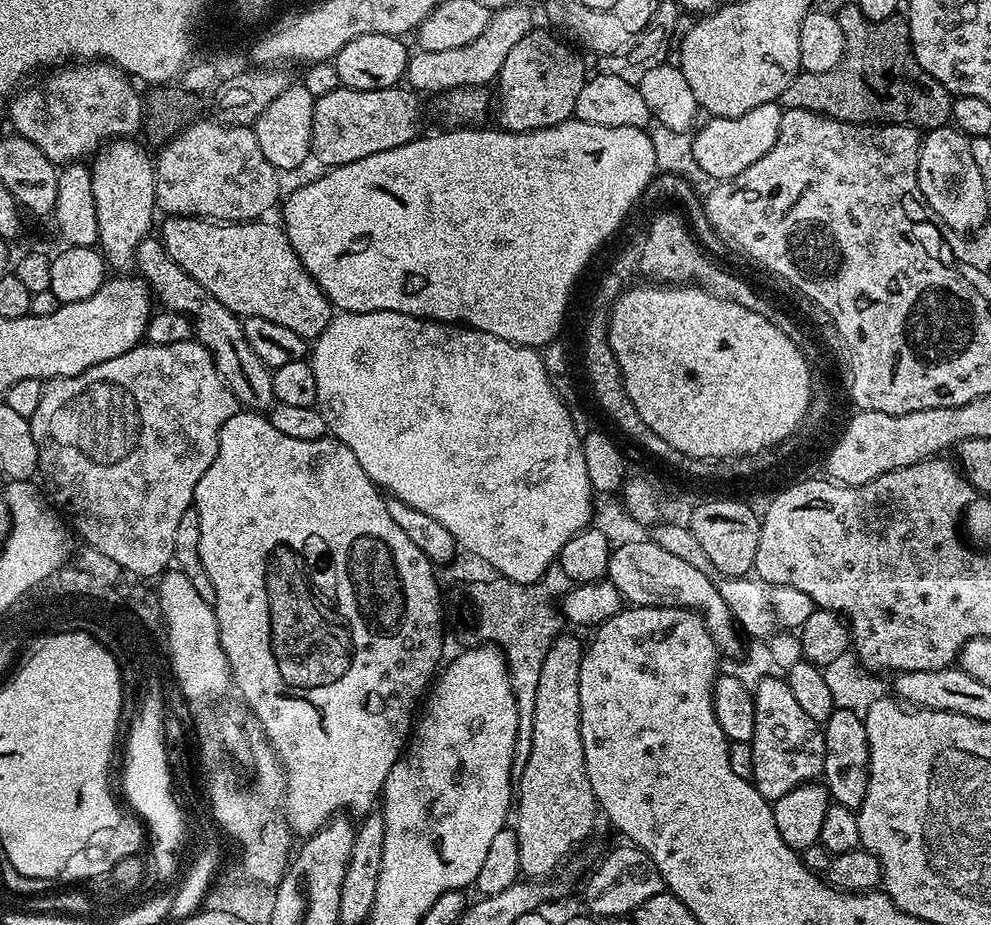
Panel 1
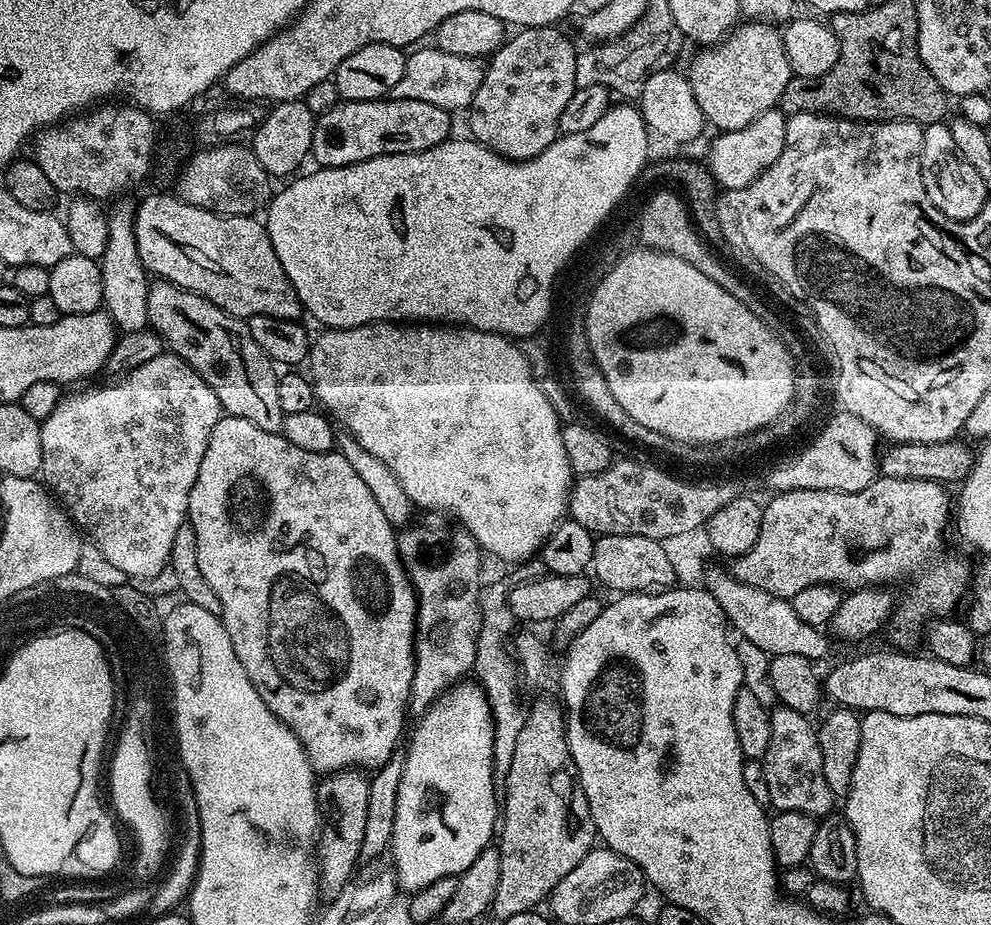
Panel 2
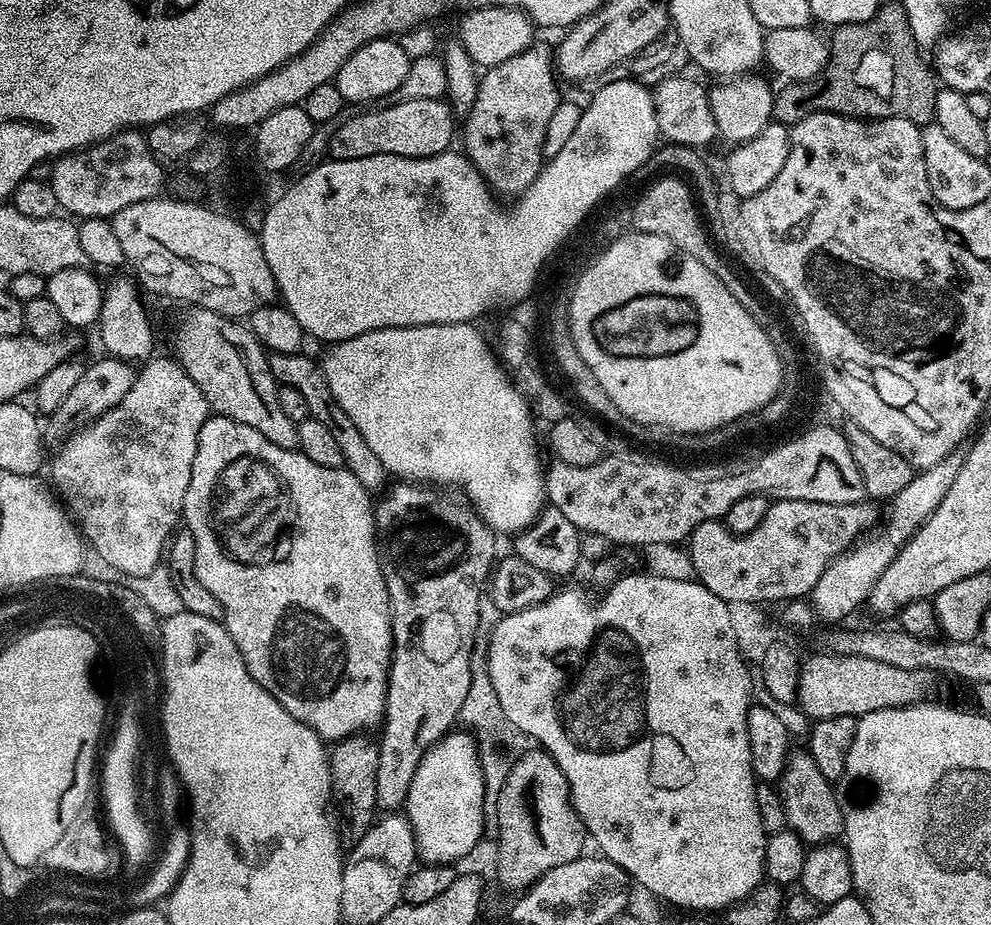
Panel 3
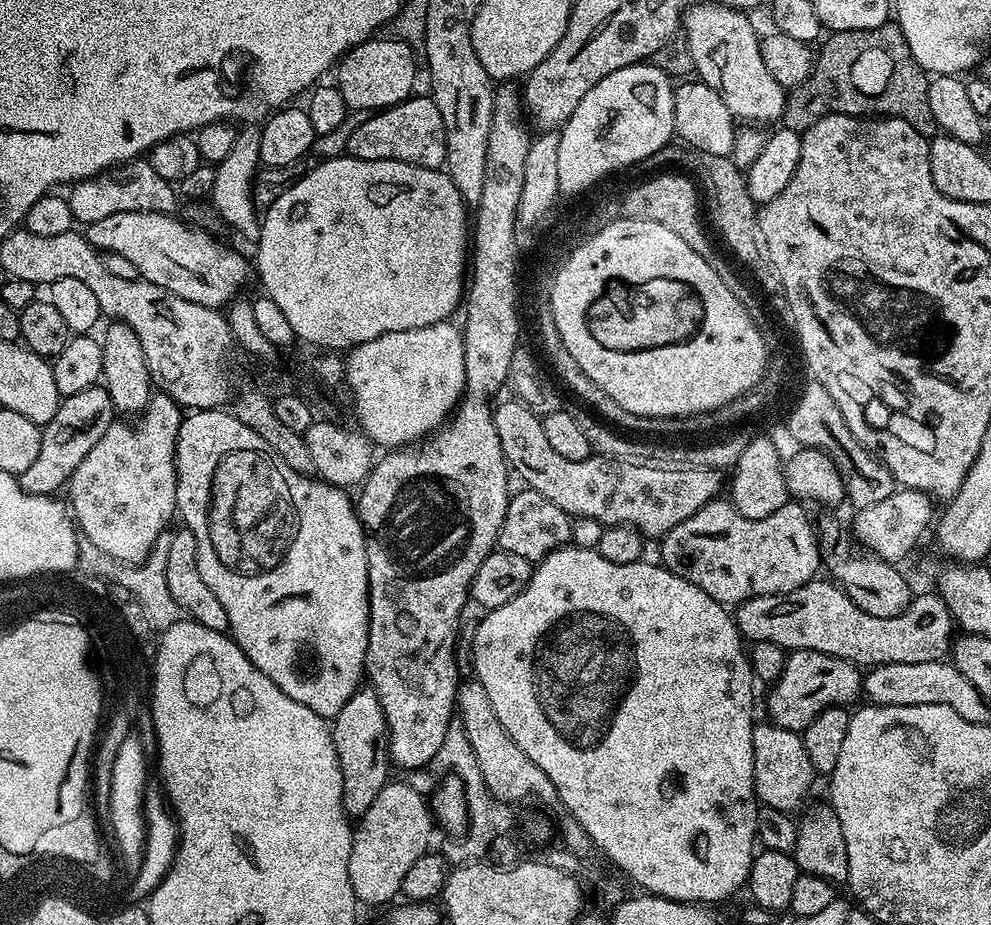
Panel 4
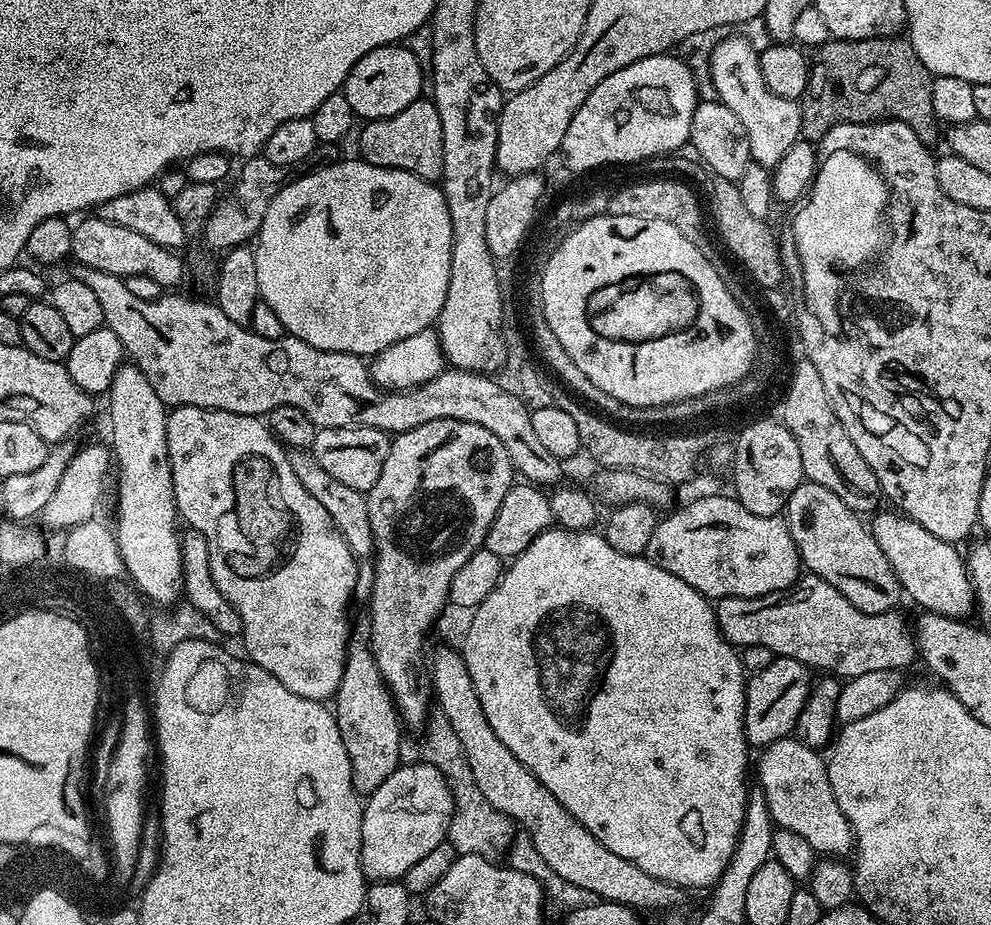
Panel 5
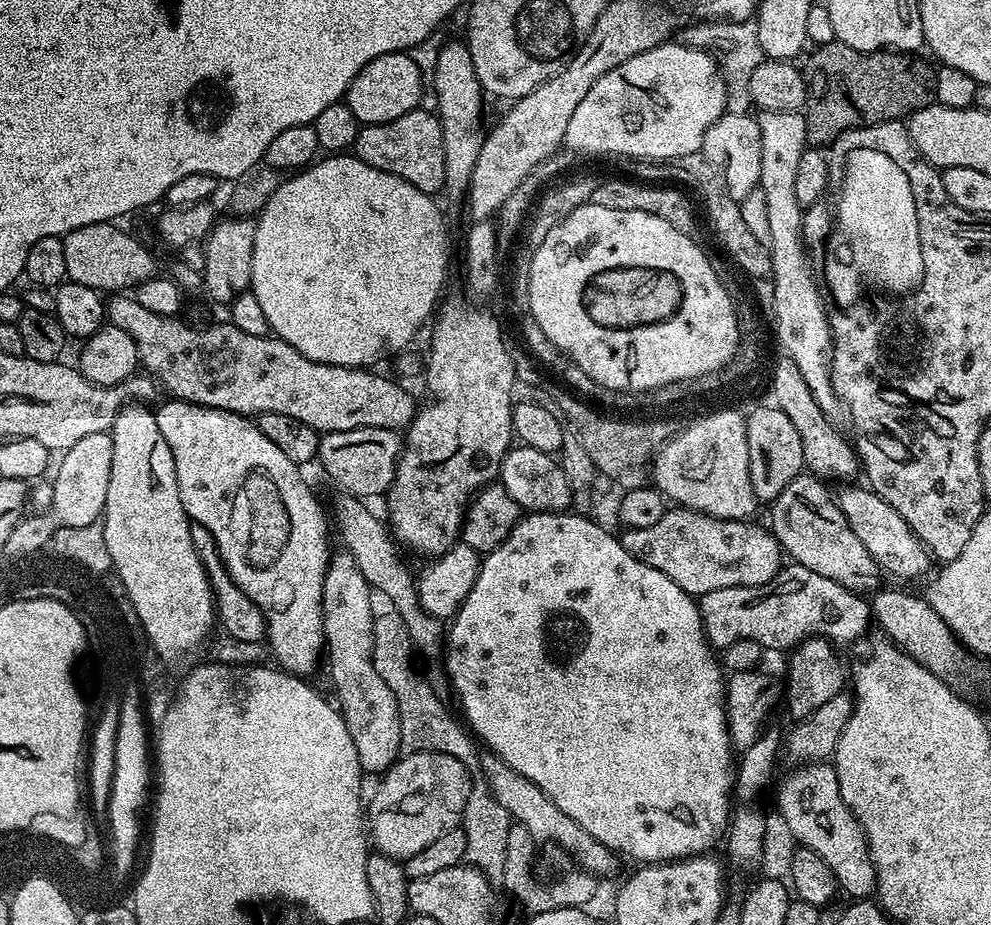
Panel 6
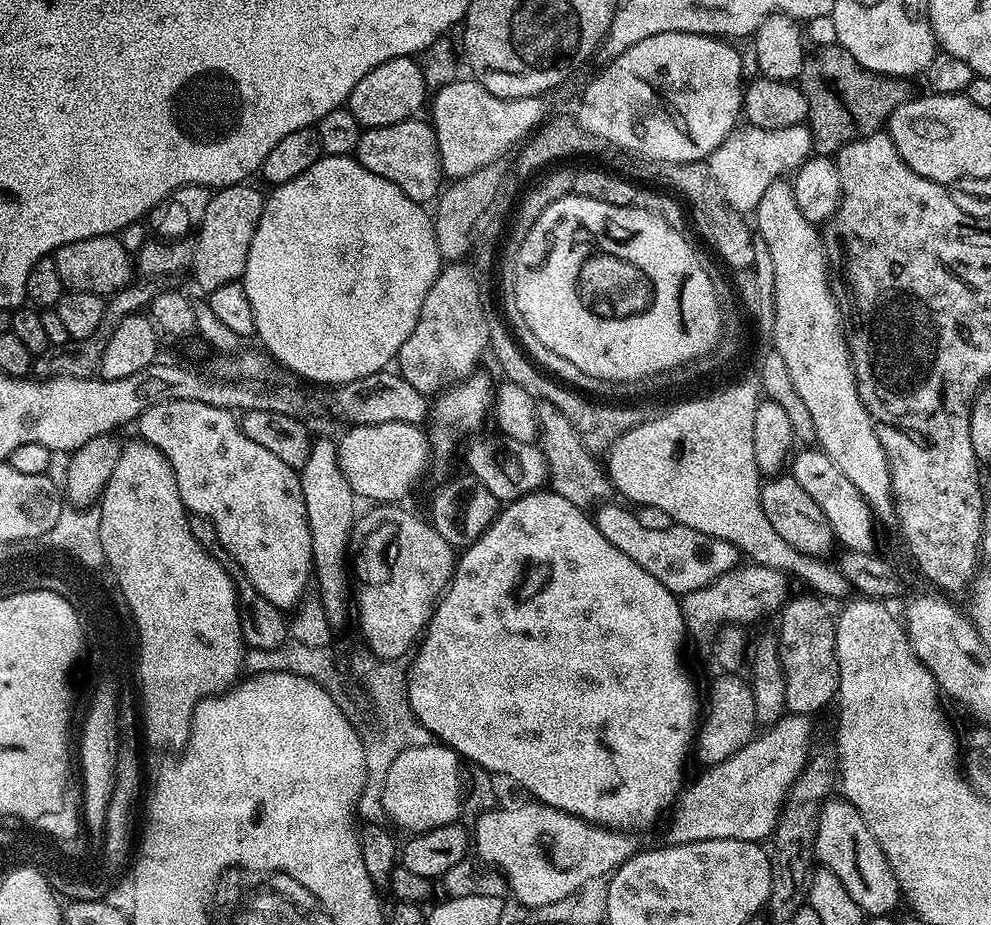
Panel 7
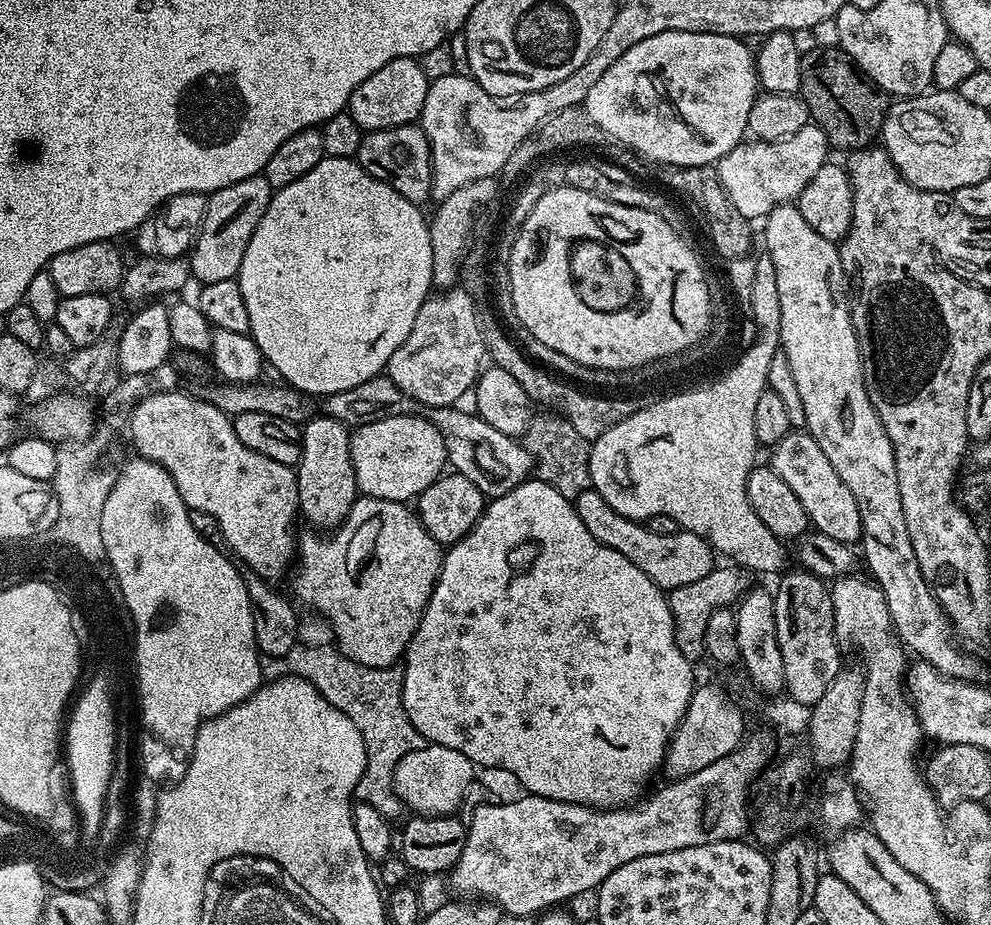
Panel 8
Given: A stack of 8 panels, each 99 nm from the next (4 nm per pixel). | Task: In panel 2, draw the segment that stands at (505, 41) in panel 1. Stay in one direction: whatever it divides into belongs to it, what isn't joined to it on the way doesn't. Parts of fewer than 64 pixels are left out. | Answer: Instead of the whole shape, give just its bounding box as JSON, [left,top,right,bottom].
[390,46,485,114]

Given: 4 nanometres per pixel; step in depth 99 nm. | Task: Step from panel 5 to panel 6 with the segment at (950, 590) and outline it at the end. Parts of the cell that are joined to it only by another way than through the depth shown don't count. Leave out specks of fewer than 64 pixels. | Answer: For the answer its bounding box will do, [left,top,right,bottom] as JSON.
[838,486,934,580]

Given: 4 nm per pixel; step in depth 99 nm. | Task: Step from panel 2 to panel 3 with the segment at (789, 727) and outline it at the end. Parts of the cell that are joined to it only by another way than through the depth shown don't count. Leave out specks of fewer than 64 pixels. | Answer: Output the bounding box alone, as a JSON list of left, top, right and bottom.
[778,751,844,846]

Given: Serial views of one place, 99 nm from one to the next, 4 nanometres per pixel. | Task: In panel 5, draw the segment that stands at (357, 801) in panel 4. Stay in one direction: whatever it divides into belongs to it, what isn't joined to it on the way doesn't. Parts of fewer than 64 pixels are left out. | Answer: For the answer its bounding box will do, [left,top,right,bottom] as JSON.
[334,619,400,794]

